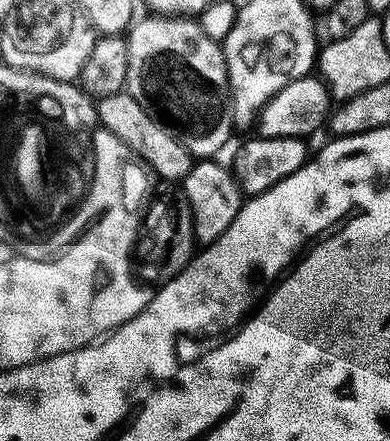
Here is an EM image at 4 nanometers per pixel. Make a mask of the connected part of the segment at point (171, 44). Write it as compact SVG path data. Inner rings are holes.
M147 16L133 21L126 34L128 67L126 68L126 92L146 108L146 112L174 140L183 144L197 159L208 160L223 148L228 137L234 134L230 117L230 91L228 69L221 43L210 40L202 32L199 21L188 16Z

